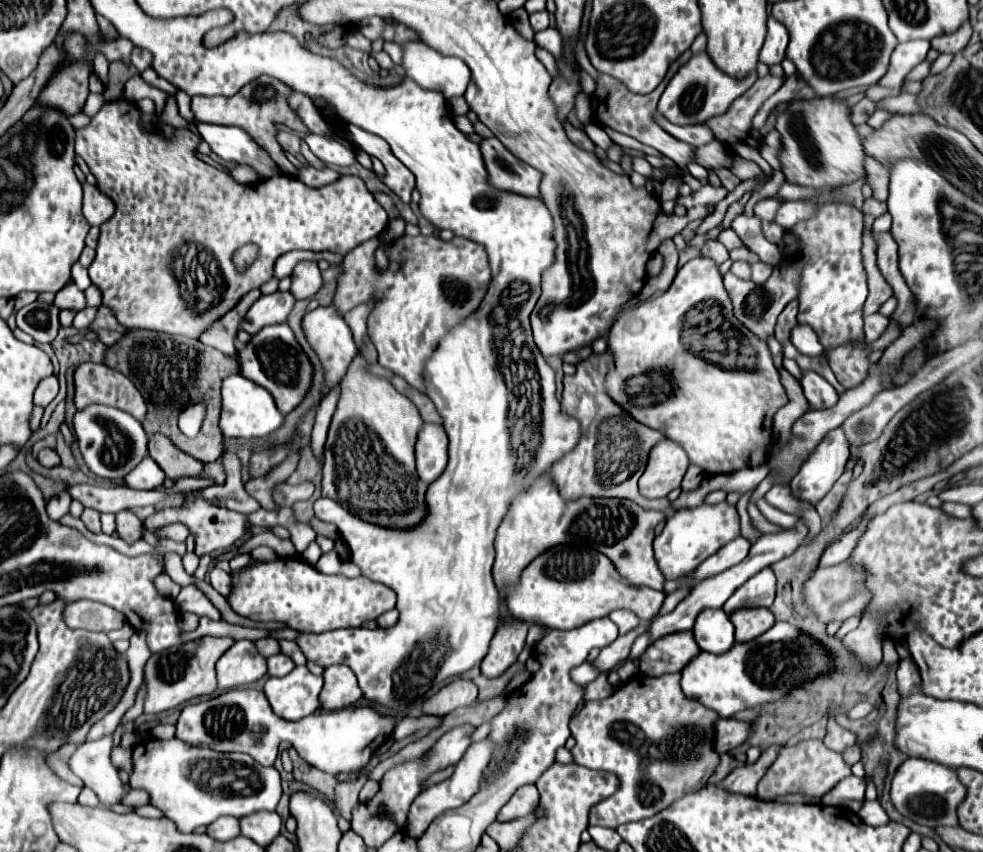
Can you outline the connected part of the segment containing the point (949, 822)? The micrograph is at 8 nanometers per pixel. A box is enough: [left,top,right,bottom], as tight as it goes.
[889,758,965,826]

